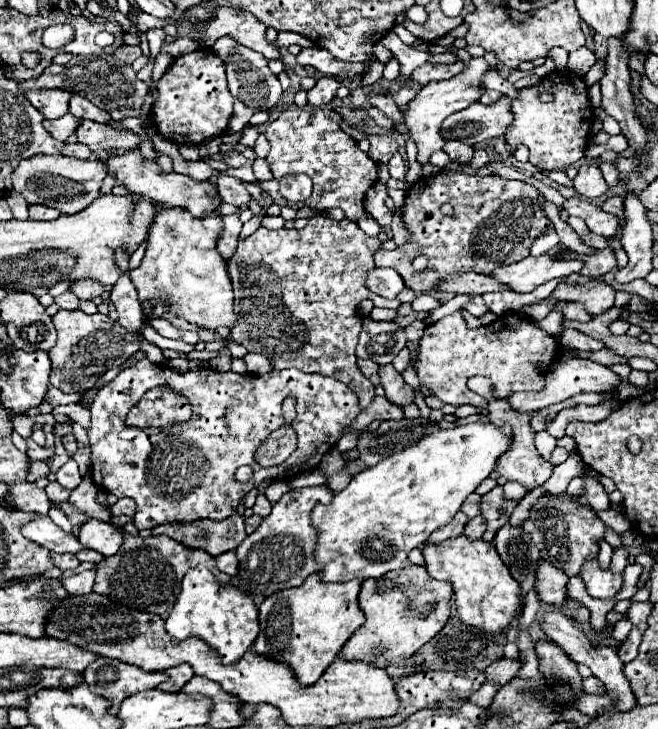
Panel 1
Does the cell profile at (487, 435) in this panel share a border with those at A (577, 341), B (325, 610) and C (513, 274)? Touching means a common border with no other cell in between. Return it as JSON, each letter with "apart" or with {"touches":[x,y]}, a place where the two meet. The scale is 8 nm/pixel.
{"A":"apart","B":{"touches":[338,582]},"C":"apart"}

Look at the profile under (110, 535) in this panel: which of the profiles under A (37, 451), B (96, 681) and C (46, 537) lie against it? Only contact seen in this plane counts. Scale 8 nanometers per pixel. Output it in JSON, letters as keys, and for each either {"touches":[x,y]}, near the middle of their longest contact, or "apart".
{"A":"apart","B":"apart","C":{"touches":[78,540]}}

